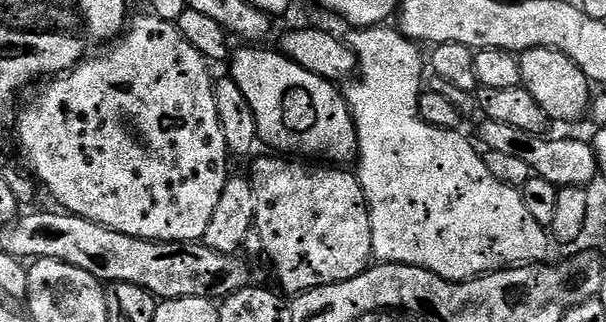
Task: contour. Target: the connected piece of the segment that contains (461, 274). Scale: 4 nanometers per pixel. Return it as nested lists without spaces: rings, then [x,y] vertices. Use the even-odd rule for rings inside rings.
[[[391,25],[351,29],[348,30],[348,32],[348,35],[345,35],[345,41],[353,49],[353,53],[359,58],[361,74],[358,77],[352,78],[350,82],[346,84],[345,98],[347,101],[347,108],[351,110],[351,116],[353,117],[353,121],[355,122],[355,128],[357,129],[357,141],[359,142],[359,154],[357,156],[357,164],[359,163],[359,167],[357,166],[357,174],[359,176],[359,184],[361,185],[361,189],[363,190],[365,197],[367,198],[367,208],[369,209],[369,213],[371,214],[371,232],[373,233],[373,245],[371,246],[372,256],[374,256],[374,258],[378,260],[379,263],[400,263],[401,265],[409,265],[410,267],[420,267],[421,269],[425,269],[426,271],[437,273],[437,277],[448,279],[449,281],[453,281],[454,283],[465,283],[469,279],[478,279],[479,276],[489,275],[492,271],[506,271],[508,267],[522,267],[524,265],[542,264],[544,260],[546,260],[543,258],[546,257],[547,250],[550,249],[551,245],[553,246],[553,243],[549,238],[548,228],[541,226],[541,224],[539,224],[537,221],[533,221],[533,217],[532,215],[530,215],[529,209],[525,209],[525,201],[523,200],[522,190],[520,190],[520,188],[518,187],[510,187],[509,185],[505,185],[501,181],[497,181],[497,177],[493,177],[493,173],[489,173],[489,165],[485,165],[485,161],[483,160],[483,155],[481,154],[480,148],[476,146],[474,142],[472,142],[473,144],[471,144],[470,141],[467,140],[465,136],[463,136],[463,133],[460,133],[459,131],[446,131],[445,129],[437,129],[433,125],[426,123],[425,120],[423,120],[423,118],[421,117],[421,113],[419,112],[419,97],[425,90],[425,79],[423,83],[423,67],[425,71],[425,55],[422,55],[422,53],[419,52],[419,49],[421,49],[420,44],[418,42],[411,42],[411,40],[407,39],[400,30]]]

